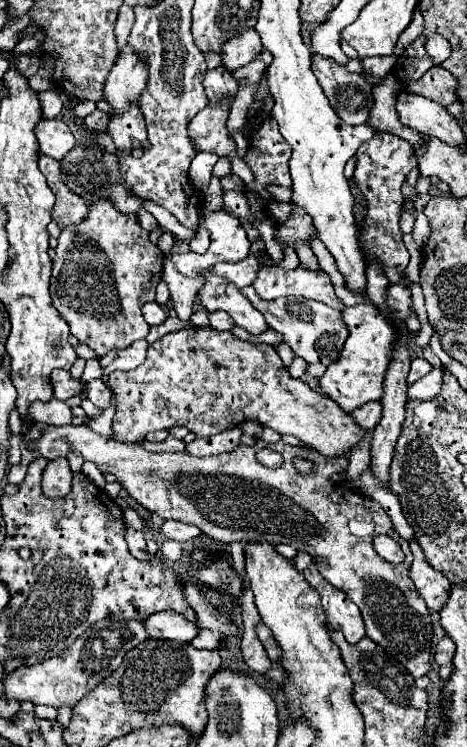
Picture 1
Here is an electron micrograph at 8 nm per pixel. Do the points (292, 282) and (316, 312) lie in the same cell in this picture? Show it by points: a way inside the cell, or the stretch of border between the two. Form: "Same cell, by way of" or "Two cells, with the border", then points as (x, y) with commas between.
Two cells, with the border (252, 285), (257, 295), (266, 300), (279, 299), (279, 297), (304, 297), (305, 299), (325, 303), (325, 305), (329, 305), (329, 307), (341, 312)

